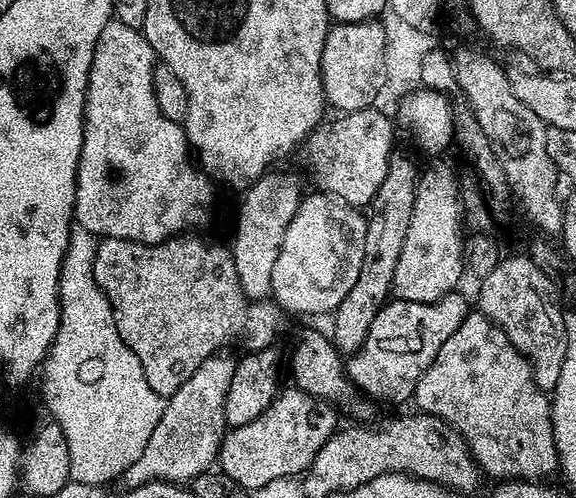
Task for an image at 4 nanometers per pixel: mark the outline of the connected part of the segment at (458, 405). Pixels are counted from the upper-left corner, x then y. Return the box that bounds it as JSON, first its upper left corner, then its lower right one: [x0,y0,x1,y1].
[414,311,560,481]

